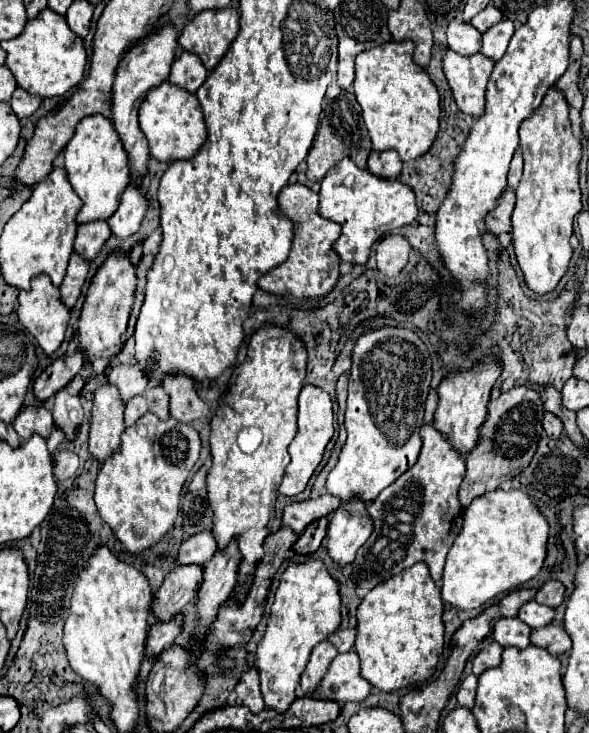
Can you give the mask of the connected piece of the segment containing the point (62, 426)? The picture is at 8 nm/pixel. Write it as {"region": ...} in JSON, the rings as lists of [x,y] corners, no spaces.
{"region":[[[61,389],[55,395],[53,407],[51,407],[51,415],[55,421],[55,427],[59,431],[63,431],[67,441],[75,439],[75,431],[83,421],[83,409],[81,409],[81,401],[75,395],[69,395],[65,389]]]}

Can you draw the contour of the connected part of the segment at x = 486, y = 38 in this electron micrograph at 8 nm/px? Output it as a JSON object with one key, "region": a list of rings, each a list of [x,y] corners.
{"region":[[[503,19],[499,21],[497,25],[493,25],[491,29],[487,29],[487,33],[483,33],[483,39],[481,39],[481,53],[485,53],[485,57],[493,59],[493,61],[499,61],[505,51],[507,51],[507,43],[513,35],[513,23]]]}

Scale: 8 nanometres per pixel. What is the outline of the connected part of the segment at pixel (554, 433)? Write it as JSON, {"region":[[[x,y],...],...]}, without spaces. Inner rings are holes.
{"region":[[[545,413],[545,417],[543,417],[543,429],[545,429],[547,437],[555,439],[555,437],[559,437],[563,433],[563,423],[559,421],[559,417],[555,417],[551,413]]]}

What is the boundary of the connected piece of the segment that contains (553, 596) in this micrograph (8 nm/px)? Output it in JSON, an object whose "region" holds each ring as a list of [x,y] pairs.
{"region":[[[547,581],[547,583],[537,591],[535,601],[555,609],[557,605],[561,605],[563,597],[565,597],[565,587],[563,587],[563,583],[561,583],[561,581]]]}

